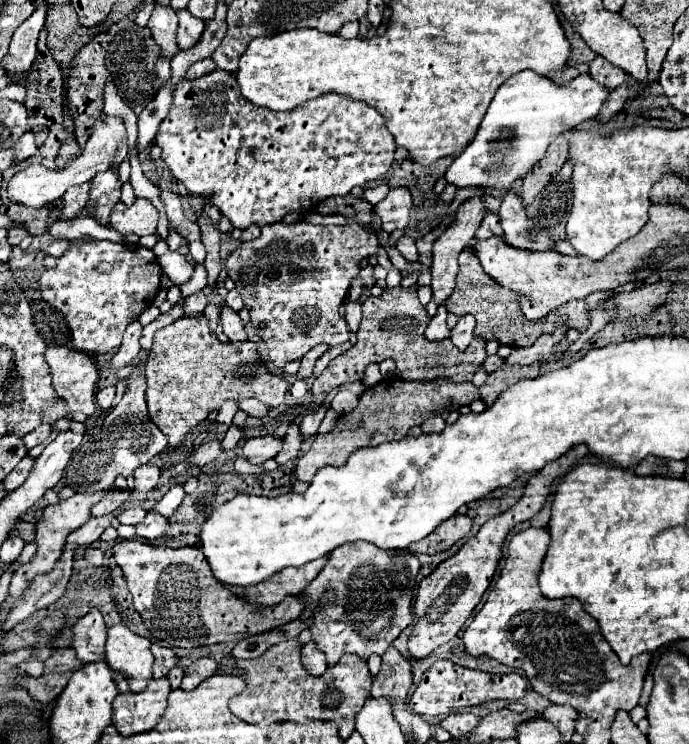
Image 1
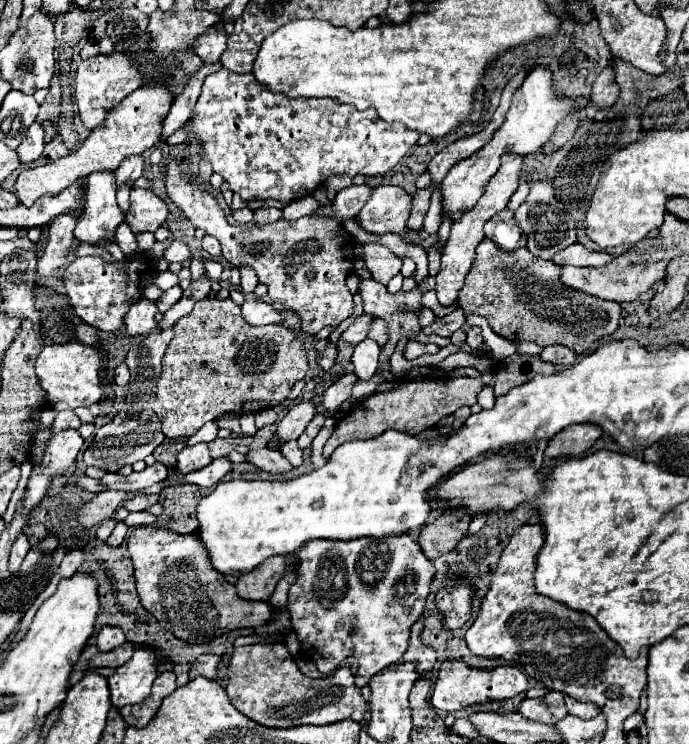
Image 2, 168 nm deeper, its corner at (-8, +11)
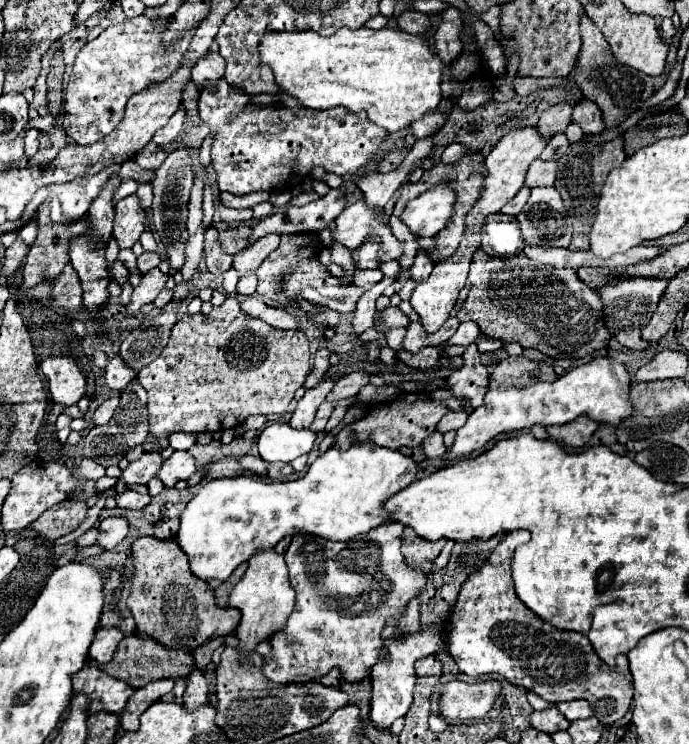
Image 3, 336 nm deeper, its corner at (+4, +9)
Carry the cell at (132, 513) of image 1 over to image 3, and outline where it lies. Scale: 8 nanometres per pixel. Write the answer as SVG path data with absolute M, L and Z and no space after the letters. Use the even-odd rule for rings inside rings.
M128 490L128 492L124 492L124 494L118 494L118 496L116 496L116 502L118 502L120 508L126 508L126 510L140 510L140 508L148 506L150 496L148 496L148 494L142 496L142 494L134 492L134 490Z

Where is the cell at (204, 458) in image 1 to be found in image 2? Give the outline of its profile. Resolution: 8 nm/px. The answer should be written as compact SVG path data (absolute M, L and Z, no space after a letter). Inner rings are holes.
M196 444L196 446L186 446L178 458L176 458L176 470L180 474L190 474L194 470L200 470L212 462L208 446L206 444Z

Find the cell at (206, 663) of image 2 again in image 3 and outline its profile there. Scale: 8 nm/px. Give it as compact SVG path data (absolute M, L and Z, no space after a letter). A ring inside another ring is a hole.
M192 670L186 678L186 692L184 692L184 706L188 710L196 710L196 706L202 706L208 700L208 684L204 680L204 674L200 670Z

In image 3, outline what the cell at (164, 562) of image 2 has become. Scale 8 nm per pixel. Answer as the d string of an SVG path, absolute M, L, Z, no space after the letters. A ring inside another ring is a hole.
M142 536L134 540L132 544L132 560L134 560L134 576L132 576L132 588L128 596L128 608L136 620L136 626L140 632L152 636L156 642L160 642L166 648L196 648L210 638L216 636L228 636L236 630L240 624L240 610L236 608L218 608L214 602L214 590L200 578L196 578L190 568L186 554L180 550L178 542L174 538L154 538L154 536Z

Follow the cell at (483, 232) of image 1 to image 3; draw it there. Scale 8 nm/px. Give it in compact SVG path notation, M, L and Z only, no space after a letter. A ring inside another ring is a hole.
M508 214L490 216L490 220L486 222L486 226L482 230L480 248L490 256L514 256L514 254L520 254L524 250L524 238L520 236L520 226L518 226L516 217L508 216Z

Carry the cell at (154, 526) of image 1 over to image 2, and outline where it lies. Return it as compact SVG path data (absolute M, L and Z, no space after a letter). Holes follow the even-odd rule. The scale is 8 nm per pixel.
M130 512L124 520L124 524L128 528L138 528L138 526L150 526L156 520L156 516L148 514L148 512Z

